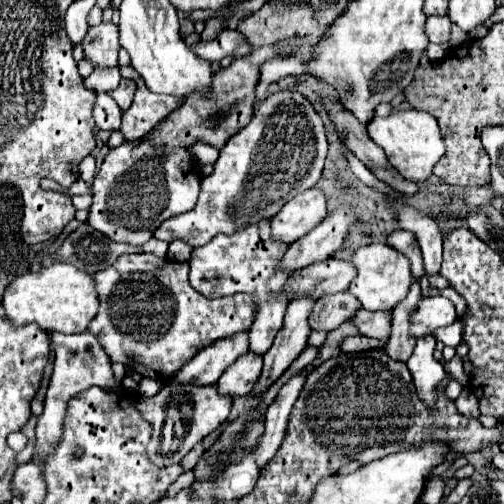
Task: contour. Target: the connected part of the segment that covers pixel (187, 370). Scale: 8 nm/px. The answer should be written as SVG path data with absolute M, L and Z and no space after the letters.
M239 332L237 336L229 336L229 340L217 340L217 344L211 344L209 348L203 348L177 372L173 382L179 384L215 384L219 376L225 372L227 366L231 366L239 356L247 354L249 350L249 334Z

